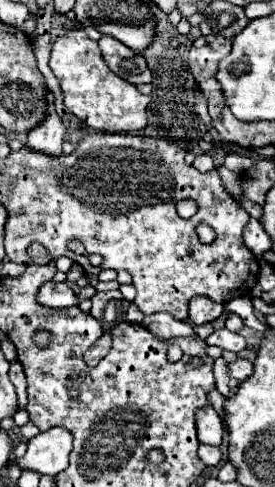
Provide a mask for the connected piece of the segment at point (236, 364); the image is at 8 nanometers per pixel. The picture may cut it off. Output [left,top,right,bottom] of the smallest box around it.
[230,359,254,381]

